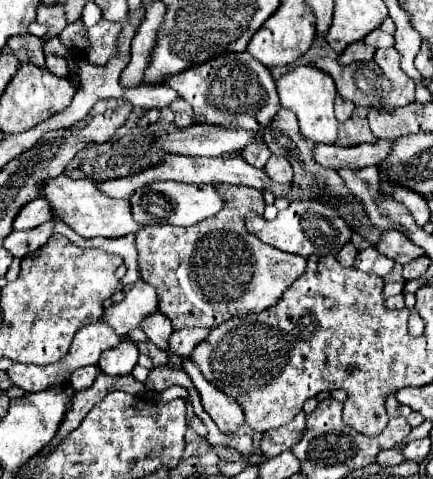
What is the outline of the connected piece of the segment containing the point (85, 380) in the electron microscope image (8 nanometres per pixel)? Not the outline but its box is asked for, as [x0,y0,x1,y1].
[70,365,100,391]

